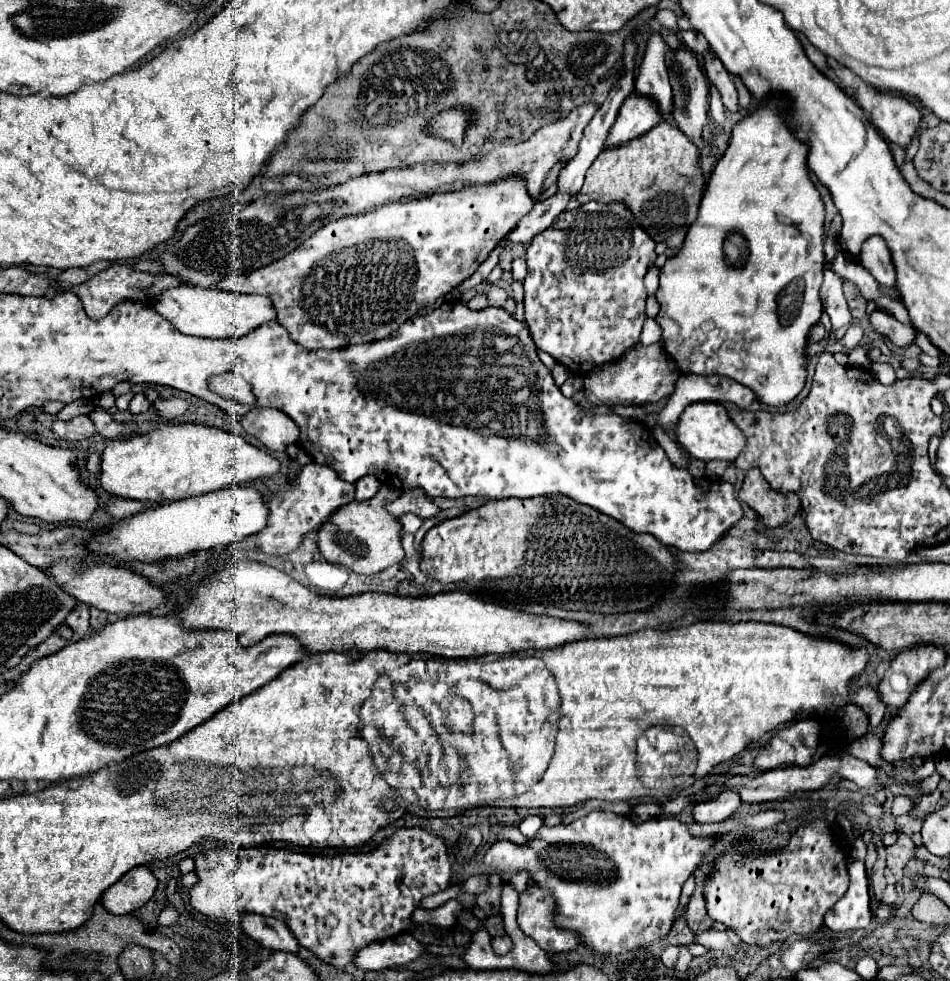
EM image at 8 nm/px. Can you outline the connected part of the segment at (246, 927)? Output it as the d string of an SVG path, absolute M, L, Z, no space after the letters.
M244 914L240 926L248 936L258 940L266 948L294 952L294 954L298 952L298 942L282 920L260 916L260 914Z

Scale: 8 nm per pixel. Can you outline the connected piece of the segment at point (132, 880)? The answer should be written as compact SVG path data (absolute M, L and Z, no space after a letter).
M138 866L126 872L116 884L102 894L102 904L112 914L130 914L144 906L158 886L158 878L148 866Z

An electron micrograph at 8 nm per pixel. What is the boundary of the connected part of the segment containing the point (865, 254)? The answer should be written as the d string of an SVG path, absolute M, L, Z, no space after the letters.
M872 236L862 244L858 262L882 284L892 288L896 284L896 272L890 258L890 250L880 236Z

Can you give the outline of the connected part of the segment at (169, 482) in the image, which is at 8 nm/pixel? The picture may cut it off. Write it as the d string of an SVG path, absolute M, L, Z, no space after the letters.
M160 422L144 434L112 440L102 452L100 482L114 496L142 502L174 502L188 496L208 494L232 484L250 482L280 472L272 454L248 444L240 436L204 424Z

